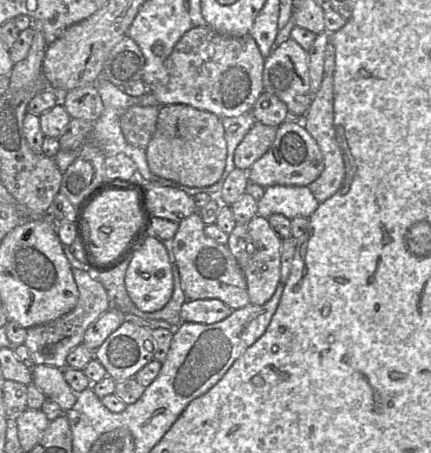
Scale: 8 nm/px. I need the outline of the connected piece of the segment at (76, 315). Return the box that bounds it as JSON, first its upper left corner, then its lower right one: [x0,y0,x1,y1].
[24,268,109,368]

